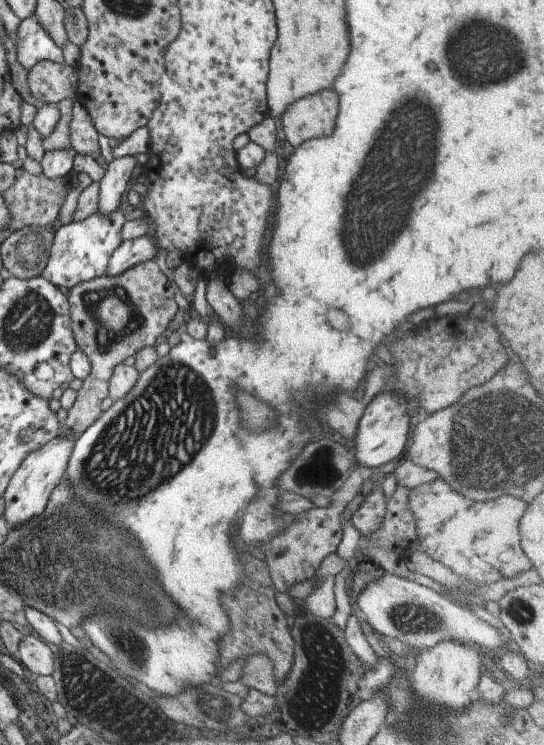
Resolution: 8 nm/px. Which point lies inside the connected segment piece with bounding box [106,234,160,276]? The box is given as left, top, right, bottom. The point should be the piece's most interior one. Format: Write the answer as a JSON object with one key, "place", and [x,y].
{"place":[131,252]}

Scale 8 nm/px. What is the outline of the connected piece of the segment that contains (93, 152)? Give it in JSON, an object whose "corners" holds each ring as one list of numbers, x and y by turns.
{"corners":[[79,99,72,104,72,122,70,122,70,146,84,156,93,159,100,156,100,145,98,143,99,132,96,130,88,110,82,106]]}

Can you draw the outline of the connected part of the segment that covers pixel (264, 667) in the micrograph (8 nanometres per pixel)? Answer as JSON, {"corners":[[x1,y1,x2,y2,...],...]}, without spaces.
{"corners":[[266,654,251,655,250,657,252,660,246,662,246,666,242,668,242,676,239,681,249,689,255,688,266,696,275,695,283,682,276,682,274,664,270,662,270,658]]}

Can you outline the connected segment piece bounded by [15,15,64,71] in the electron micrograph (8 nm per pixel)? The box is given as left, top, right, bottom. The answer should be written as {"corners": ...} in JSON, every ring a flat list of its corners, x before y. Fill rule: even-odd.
{"corners":[[36,15,21,21,16,32,15,46,17,48,17,60,27,71,42,60,55,63,64,63,62,49,56,46,54,40,48,38,48,32,42,30]]}

